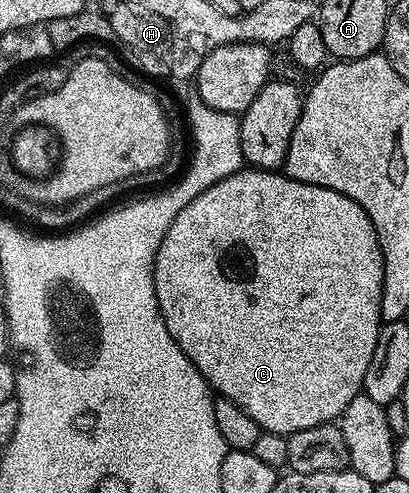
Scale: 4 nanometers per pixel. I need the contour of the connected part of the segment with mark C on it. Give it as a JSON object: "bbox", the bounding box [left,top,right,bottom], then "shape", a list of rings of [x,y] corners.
{"bbox":[152,167,384,435],"shape":[[[251,167],[239,169],[234,175],[222,179],[222,183],[214,183],[214,187],[206,187],[198,199],[186,203],[186,207],[178,211],[174,223],[170,223],[170,231],[166,231],[166,239],[162,239],[162,247],[158,247],[158,255],[152,265],[152,282],[162,319],[190,363],[194,363],[194,367],[198,367],[201,375],[208,380],[208,388],[238,403],[238,407],[242,407],[242,411],[246,411],[246,415],[250,415],[263,432],[285,435],[335,422],[346,411],[350,399],[361,396],[366,366],[374,356],[374,343],[378,343],[382,324],[383,278],[384,260],[376,228],[374,223],[370,223],[370,215],[366,215],[354,199],[326,187],[295,181],[280,171]]]}

